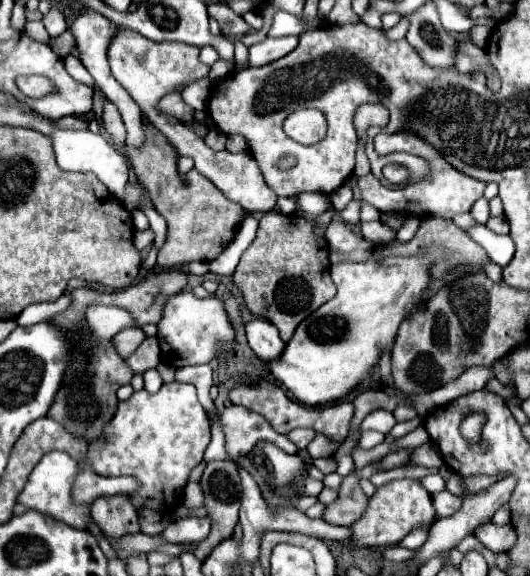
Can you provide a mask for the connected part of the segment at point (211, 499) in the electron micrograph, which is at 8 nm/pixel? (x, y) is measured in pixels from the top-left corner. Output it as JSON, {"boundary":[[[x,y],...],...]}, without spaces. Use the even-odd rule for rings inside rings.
{"boundary":[[[229,460],[225,462],[209,462],[205,466],[205,472],[201,476],[201,488],[203,488],[203,494],[205,494],[205,510],[207,510],[207,516],[211,520],[211,532],[205,540],[201,540],[195,548],[195,556],[197,560],[205,560],[211,550],[215,548],[215,544],[221,544],[223,540],[231,538],[233,534],[233,528],[235,524],[239,522],[239,504],[241,504],[241,480],[239,480],[239,472],[237,472],[237,466]]]}

